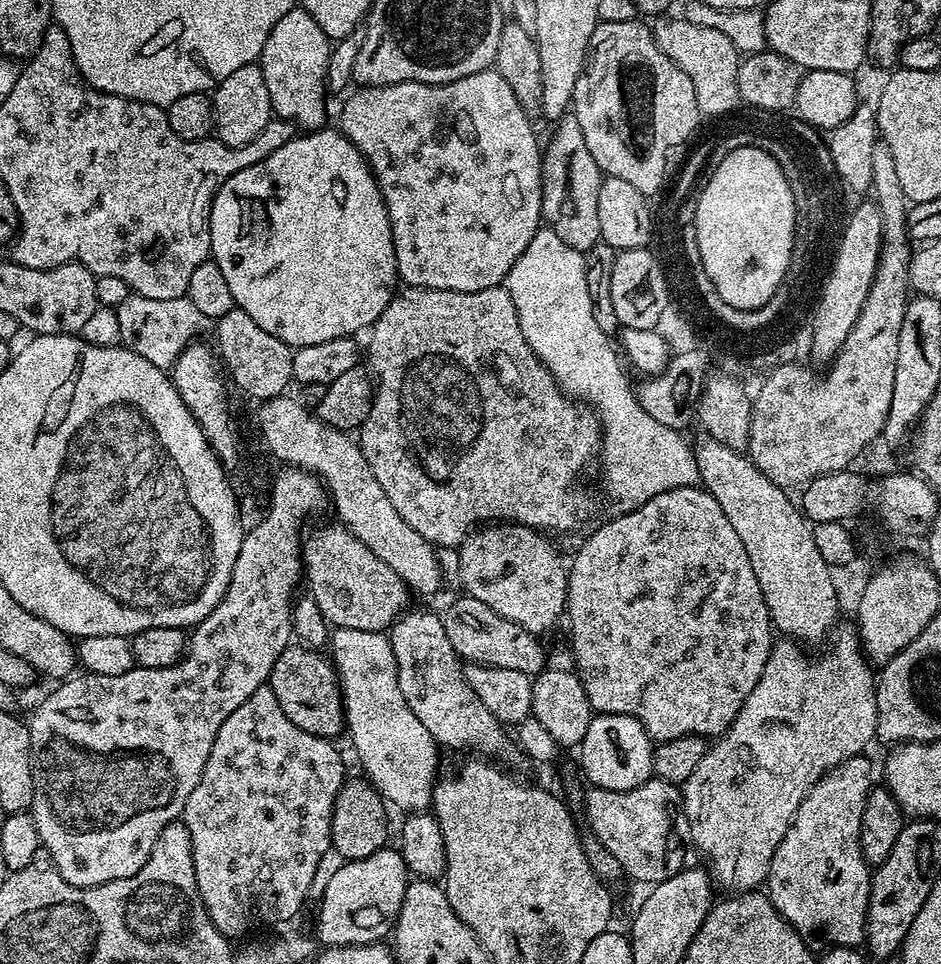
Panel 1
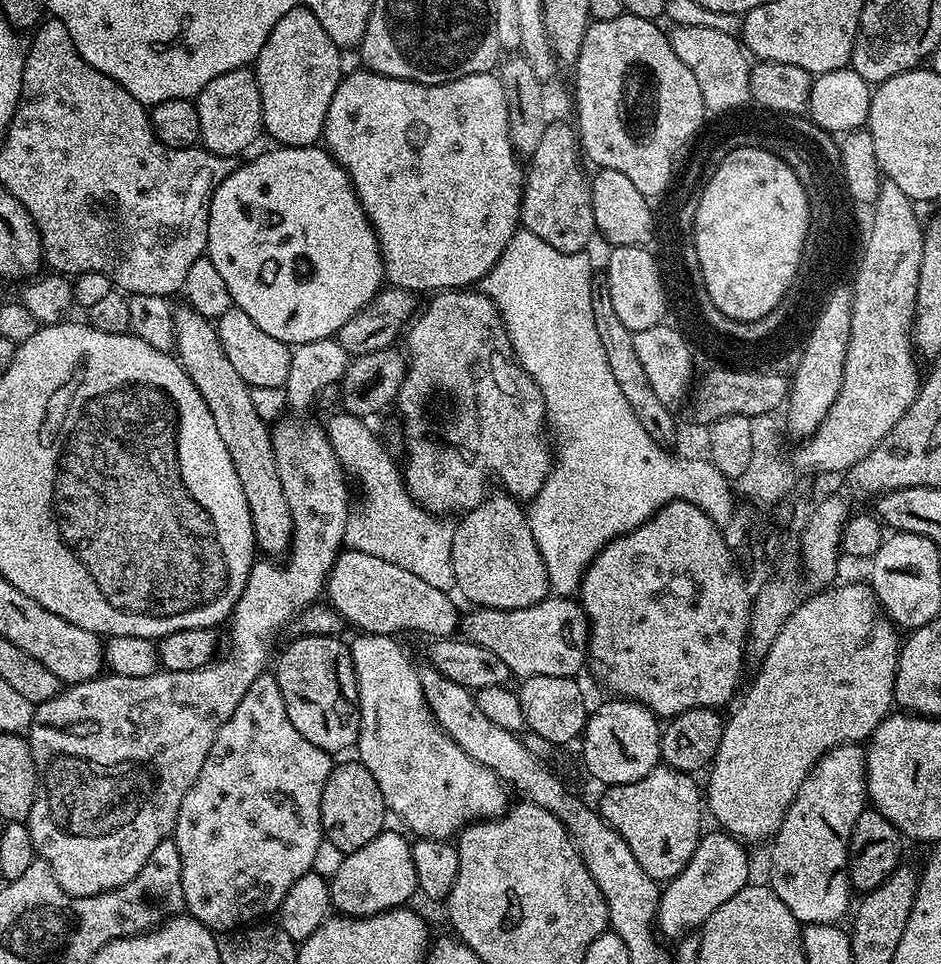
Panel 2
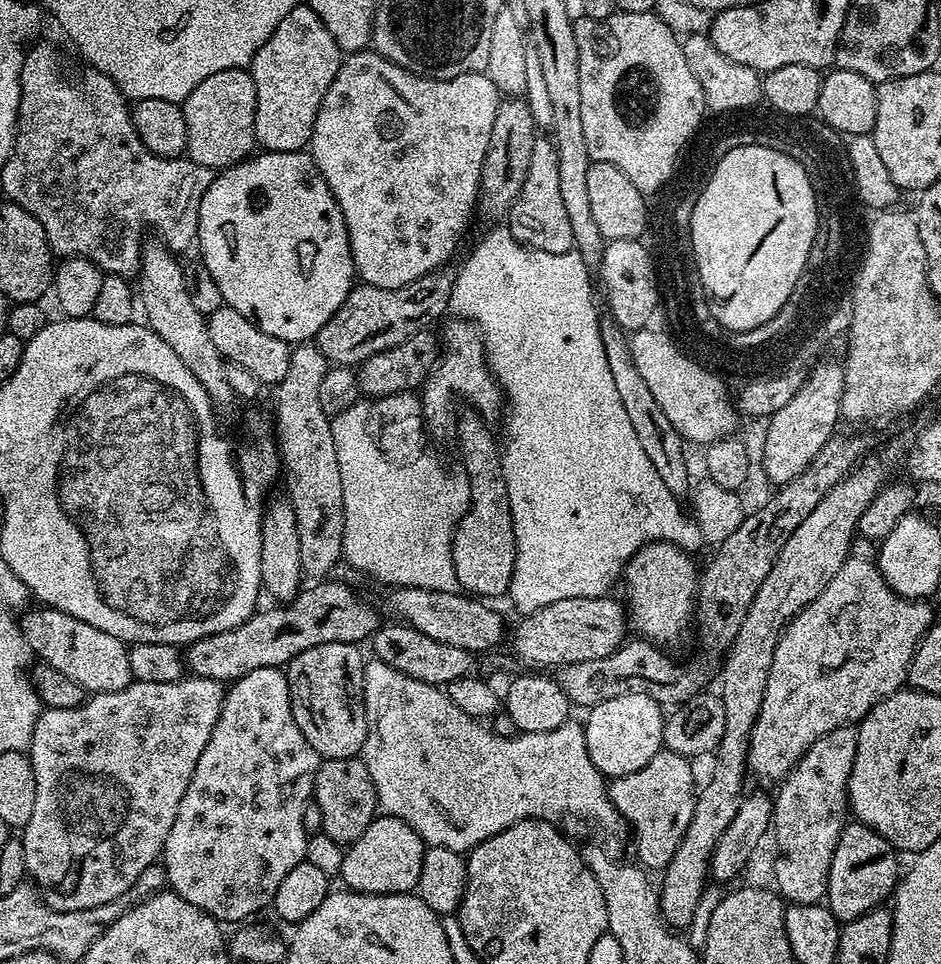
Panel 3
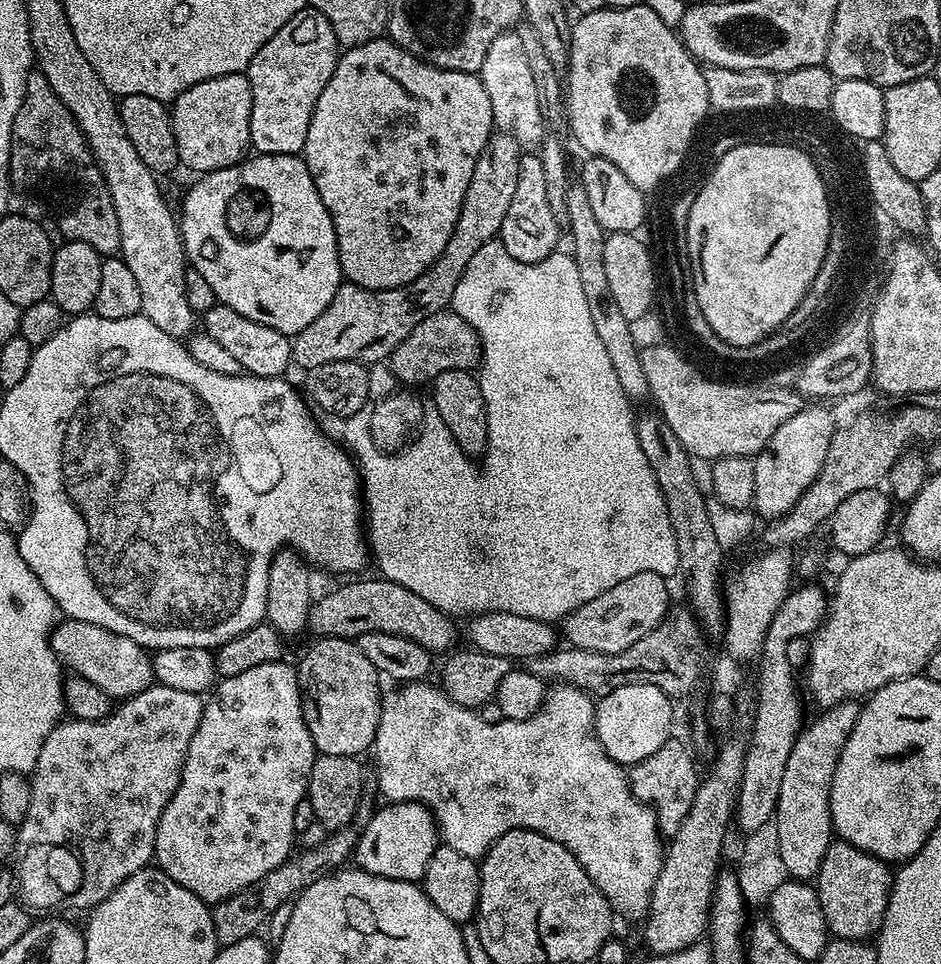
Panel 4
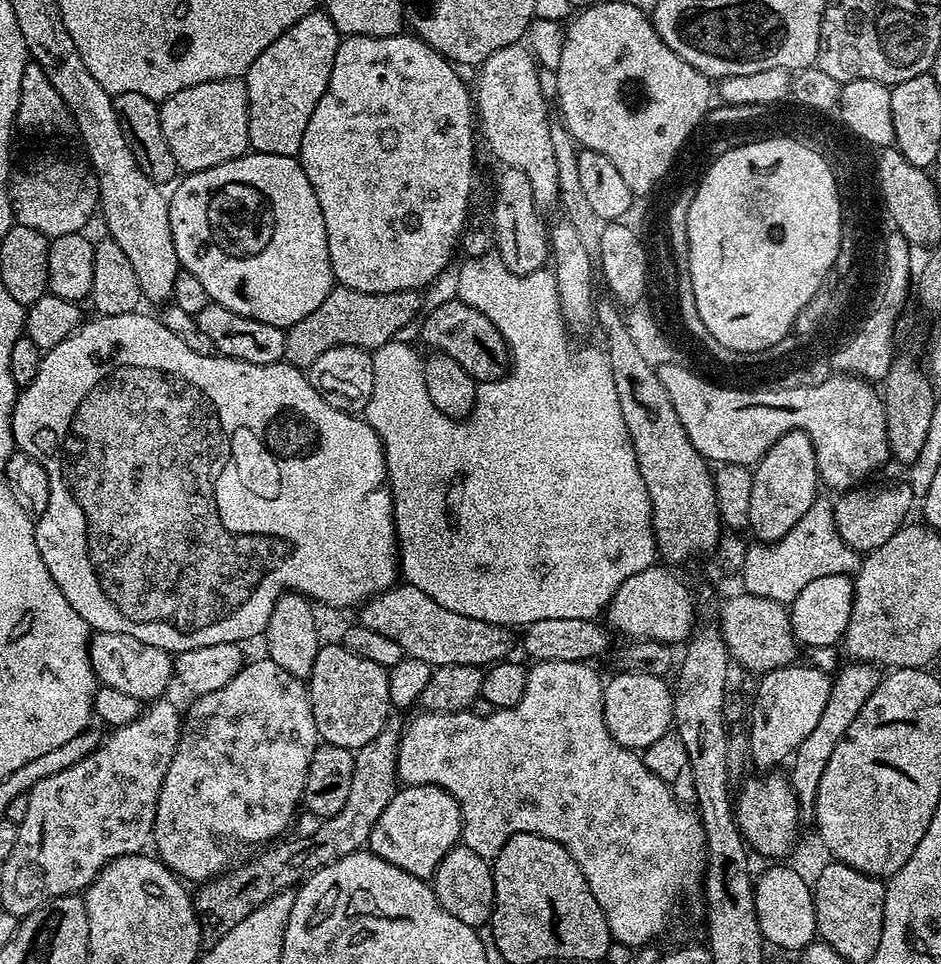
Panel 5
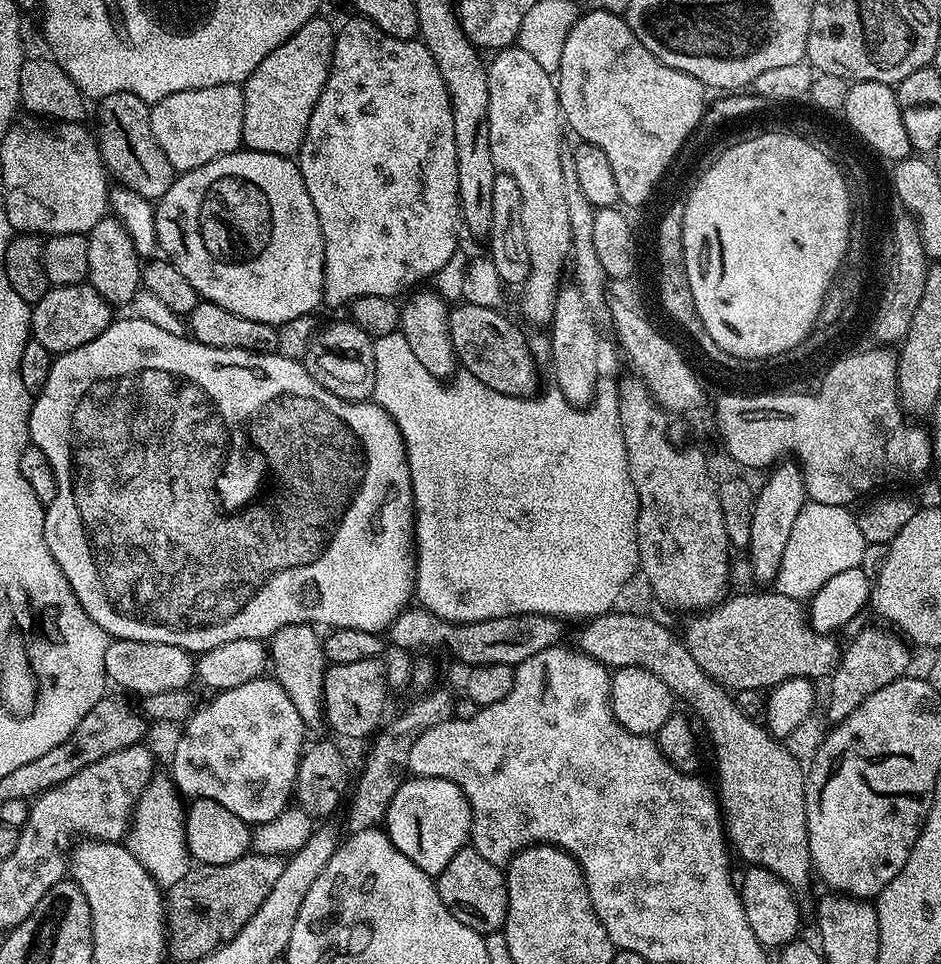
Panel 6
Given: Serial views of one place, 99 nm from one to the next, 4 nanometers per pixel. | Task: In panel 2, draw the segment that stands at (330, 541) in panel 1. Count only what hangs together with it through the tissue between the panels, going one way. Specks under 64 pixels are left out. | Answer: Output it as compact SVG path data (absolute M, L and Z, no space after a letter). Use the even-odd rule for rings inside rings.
M348 548L336 557L334 566L328 572L326 600L340 616L345 625L353 624L361 633L373 636L396 636L400 632L421 632L427 638L448 638L457 631L462 619L456 613L456 604L447 592L438 590L438 586L430 586L418 574L410 574L410 570L402 570L402 566L394 566L394 562L386 562L382 558L374 558L374 554L362 554L358 550Z

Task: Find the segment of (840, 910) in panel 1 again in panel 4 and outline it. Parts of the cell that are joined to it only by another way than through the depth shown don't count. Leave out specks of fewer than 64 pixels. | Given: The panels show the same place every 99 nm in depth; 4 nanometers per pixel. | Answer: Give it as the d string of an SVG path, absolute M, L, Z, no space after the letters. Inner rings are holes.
M844 700L832 708L823 709L819 713L821 716L800 732L790 750L774 817L782 862L789 877L811 881L820 871L822 858L833 842L830 786L834 782L834 770L842 748L846 746L846 738L850 738L860 717L860 709L861 705L856 700Z

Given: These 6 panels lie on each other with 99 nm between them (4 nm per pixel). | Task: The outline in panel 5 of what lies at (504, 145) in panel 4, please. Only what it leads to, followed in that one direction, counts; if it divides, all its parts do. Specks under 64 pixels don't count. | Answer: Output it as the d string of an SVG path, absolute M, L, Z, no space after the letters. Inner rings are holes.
M335 285L312 314L306 315L301 321L291 325L285 331L286 350L284 360L301 370L311 369L312 364L317 360L319 354L338 345L354 345L356 348L375 350L380 348L386 341L395 339L400 330L406 327L414 316L423 307L423 299L417 291L387 292L385 295L374 295L369 292L356 291L344 285Z

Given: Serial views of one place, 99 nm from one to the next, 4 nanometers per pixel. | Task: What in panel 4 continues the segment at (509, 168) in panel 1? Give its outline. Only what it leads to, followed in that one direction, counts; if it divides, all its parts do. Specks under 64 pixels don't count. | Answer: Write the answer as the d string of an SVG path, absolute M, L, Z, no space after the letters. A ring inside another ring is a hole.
M387 38L371 40L362 46L341 51L334 74L330 74L330 82L326 82L326 90L322 90L318 98L318 106L314 106L314 114L310 118L310 130L306 130L302 158L310 170L310 178L314 178L314 186L326 210L332 216L343 279L352 281L360 287L382 291L406 287L431 267L446 250L446 242L450 242L450 234L454 234L454 226L462 210L462 198L466 198L466 186L470 186L470 174L474 174L474 162L478 162L478 154L482 154L493 131L490 98L486 94L486 86L482 86L477 73L436 68L425 60L419 60L413 52L402 50Z

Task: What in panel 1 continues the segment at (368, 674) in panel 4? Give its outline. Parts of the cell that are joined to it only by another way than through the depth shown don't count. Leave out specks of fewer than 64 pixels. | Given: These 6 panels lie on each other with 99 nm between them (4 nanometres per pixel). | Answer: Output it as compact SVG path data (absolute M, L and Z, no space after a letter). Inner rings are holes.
M290 646L278 654L274 670L268 675L268 684L282 706L282 714L302 730L315 736L336 738L346 728L344 697L336 666L323 651L303 646Z

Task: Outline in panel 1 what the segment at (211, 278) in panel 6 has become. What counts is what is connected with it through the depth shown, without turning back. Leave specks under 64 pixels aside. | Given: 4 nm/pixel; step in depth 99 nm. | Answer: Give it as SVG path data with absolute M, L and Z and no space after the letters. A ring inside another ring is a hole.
M325 126L307 134L293 135L292 140L286 142L282 150L274 150L270 158L254 166L246 166L246 170L238 170L238 174L231 176L217 190L208 215L208 233L212 243L210 256L216 261L218 270L222 270L222 275L230 286L230 294L234 294L236 307L246 310L246 314L250 314L250 318L254 318L254 322L258 322L262 330L274 334L274 338L286 342L293 350L302 346L318 346L318 342L330 342L330 338L355 337L356 332L362 331L363 328L364 331L371 329L398 291L394 234L390 230L390 214L386 210L386 202L380 193L376 176L372 173L372 167L364 161L364 156L354 146L354 142L347 140L343 131L333 128Z

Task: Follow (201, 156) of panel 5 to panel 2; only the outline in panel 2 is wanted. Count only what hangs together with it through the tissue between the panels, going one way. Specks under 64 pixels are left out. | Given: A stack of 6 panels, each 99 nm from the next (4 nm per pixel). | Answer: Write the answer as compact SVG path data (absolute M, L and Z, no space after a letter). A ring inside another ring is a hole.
M251 67L218 74L195 97L200 127L200 144L208 152L219 156L239 157L259 136L262 136L262 98L258 90L256 73Z

